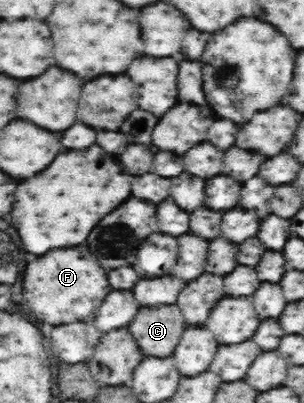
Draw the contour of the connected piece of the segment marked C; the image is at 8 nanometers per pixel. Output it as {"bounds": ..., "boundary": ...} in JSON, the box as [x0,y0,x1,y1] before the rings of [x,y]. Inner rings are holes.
{"bounds":[130,304,186,356],"boundary":[[[176,304],[140,308],[130,322],[130,332],[146,356],[172,356],[184,330],[186,320]]]}

